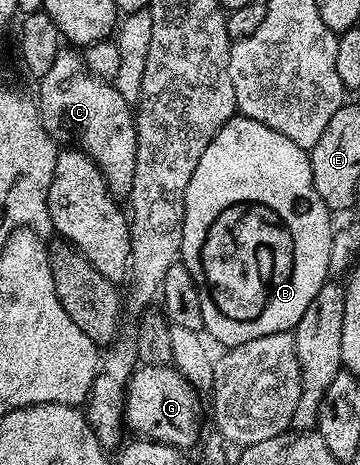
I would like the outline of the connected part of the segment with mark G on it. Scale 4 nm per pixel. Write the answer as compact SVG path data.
M173 365L139 366L126 386L125 426L129 430L131 427L135 431L133 434L143 439L187 449L194 442L197 444L203 434L202 407L198 404L198 395L199 392Z

